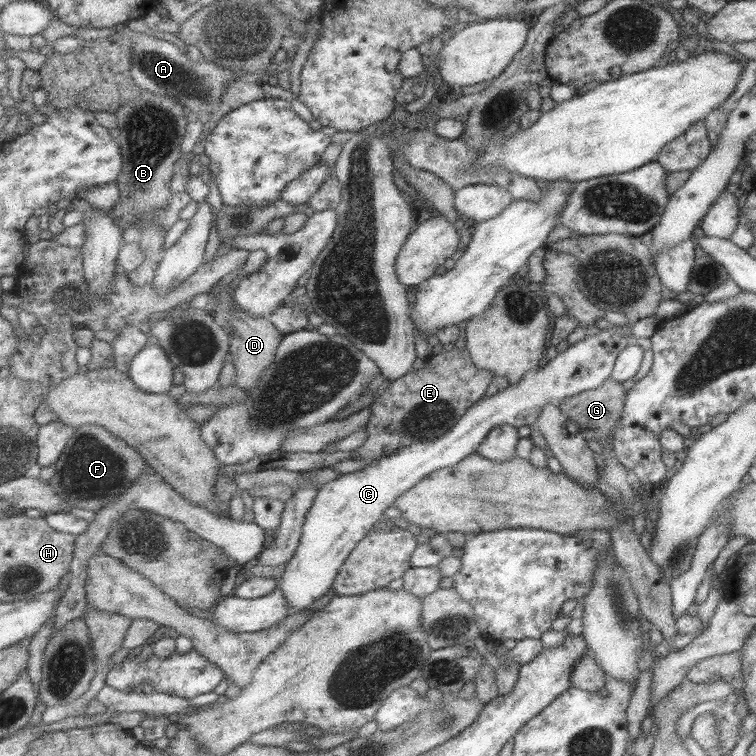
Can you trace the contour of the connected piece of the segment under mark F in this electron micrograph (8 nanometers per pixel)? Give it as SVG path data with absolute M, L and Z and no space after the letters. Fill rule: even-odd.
M99 424L80 426L54 465L57 472L49 482L55 492L61 494L67 504L95 513L109 502L123 496L125 490L133 488L138 479L152 470L152 466L136 448L129 446L123 438L115 436L107 427Z

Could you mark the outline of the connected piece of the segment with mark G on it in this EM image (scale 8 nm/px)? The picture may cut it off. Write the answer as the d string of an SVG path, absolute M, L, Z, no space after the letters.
M609 377L597 389L579 392L558 405L565 417L579 423L583 437L599 442L599 439L605 439L605 435L613 434L625 393L621 383Z

